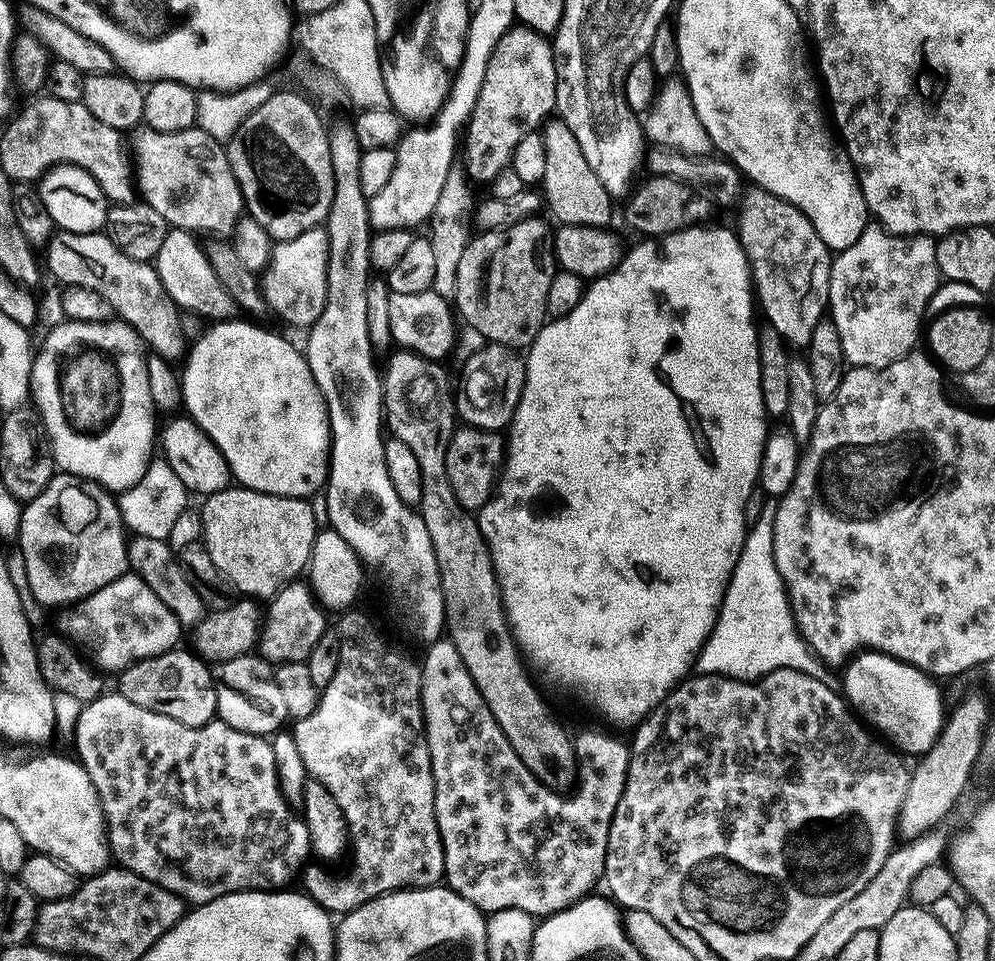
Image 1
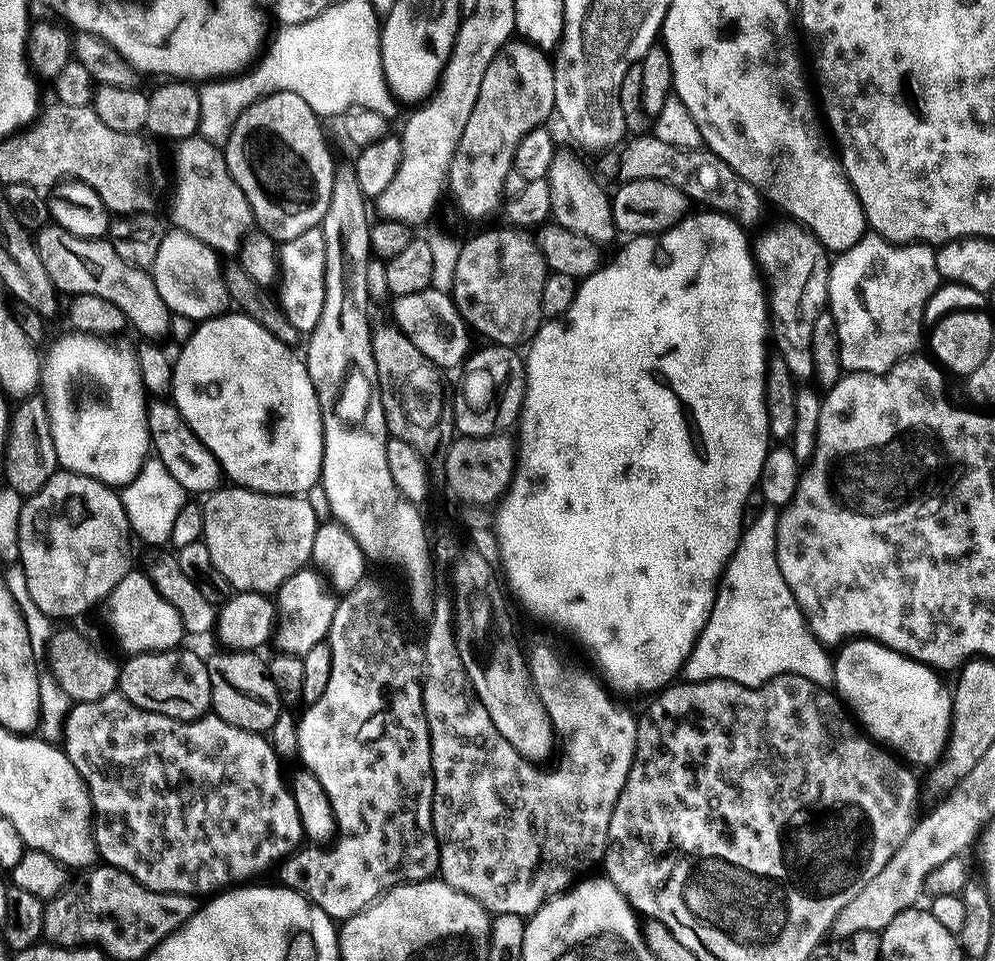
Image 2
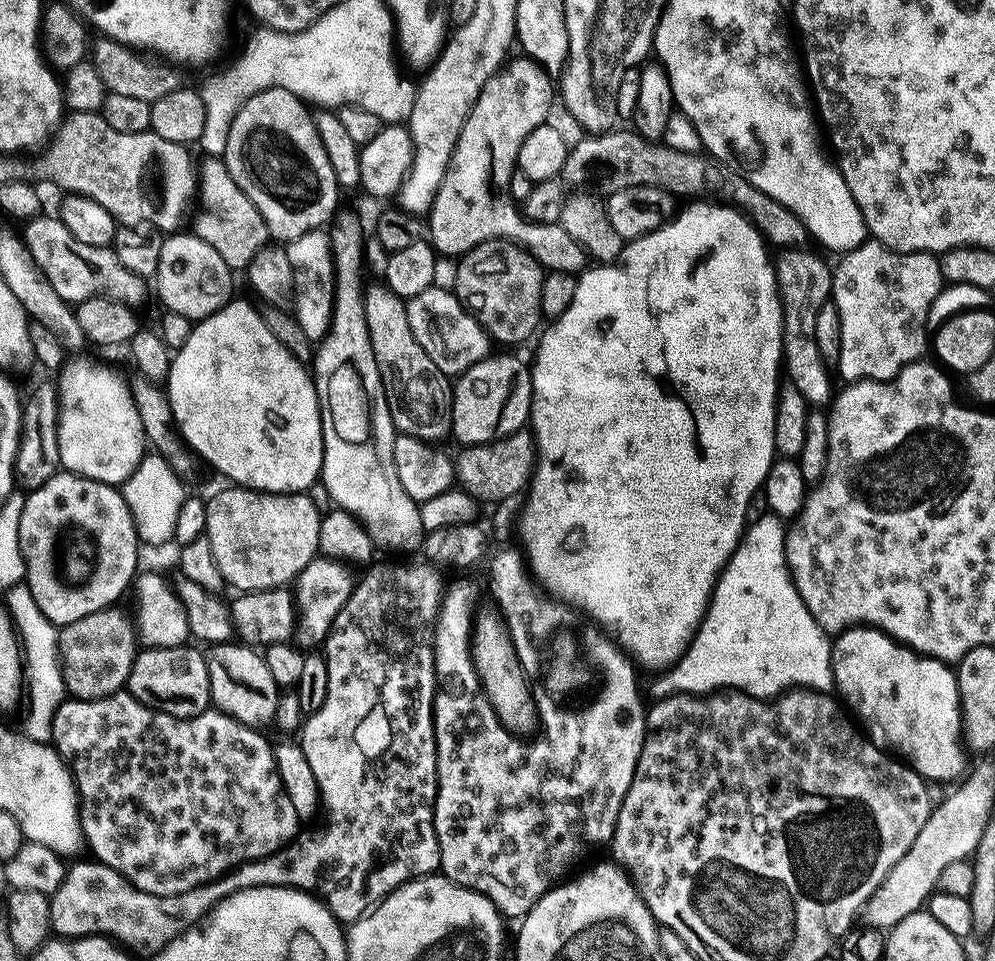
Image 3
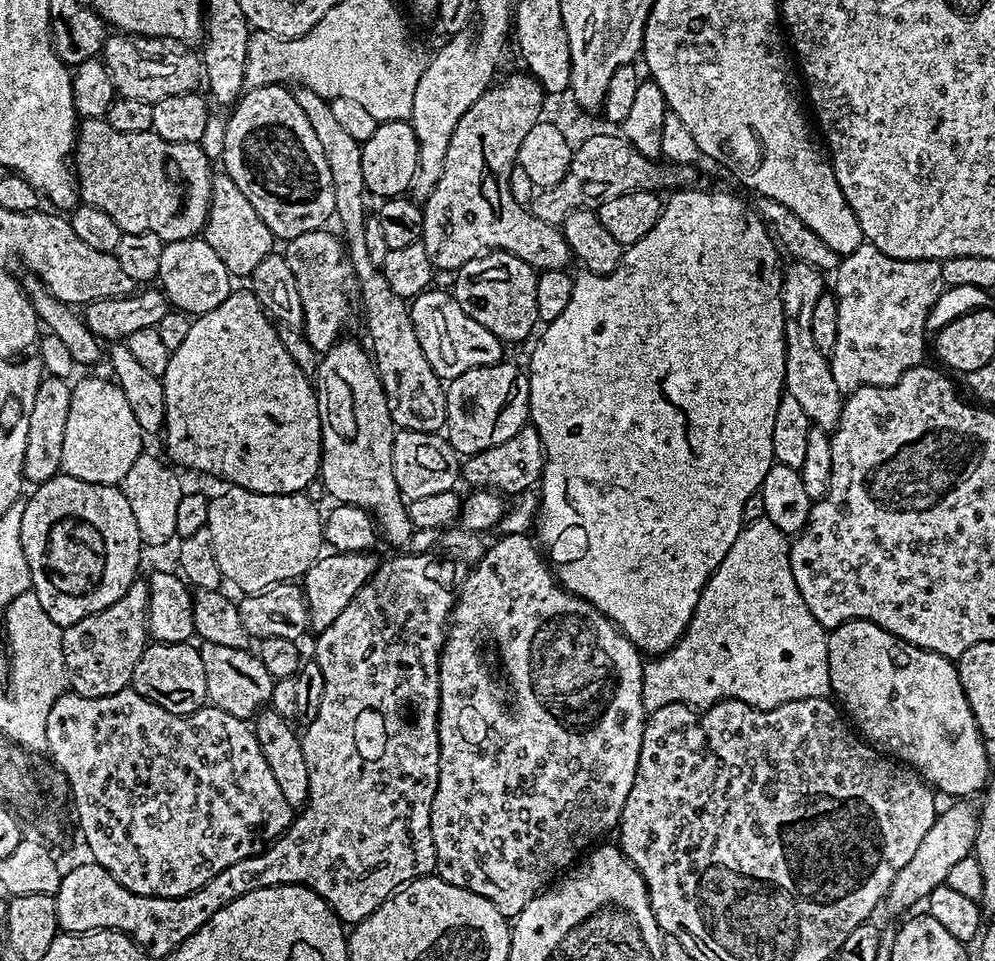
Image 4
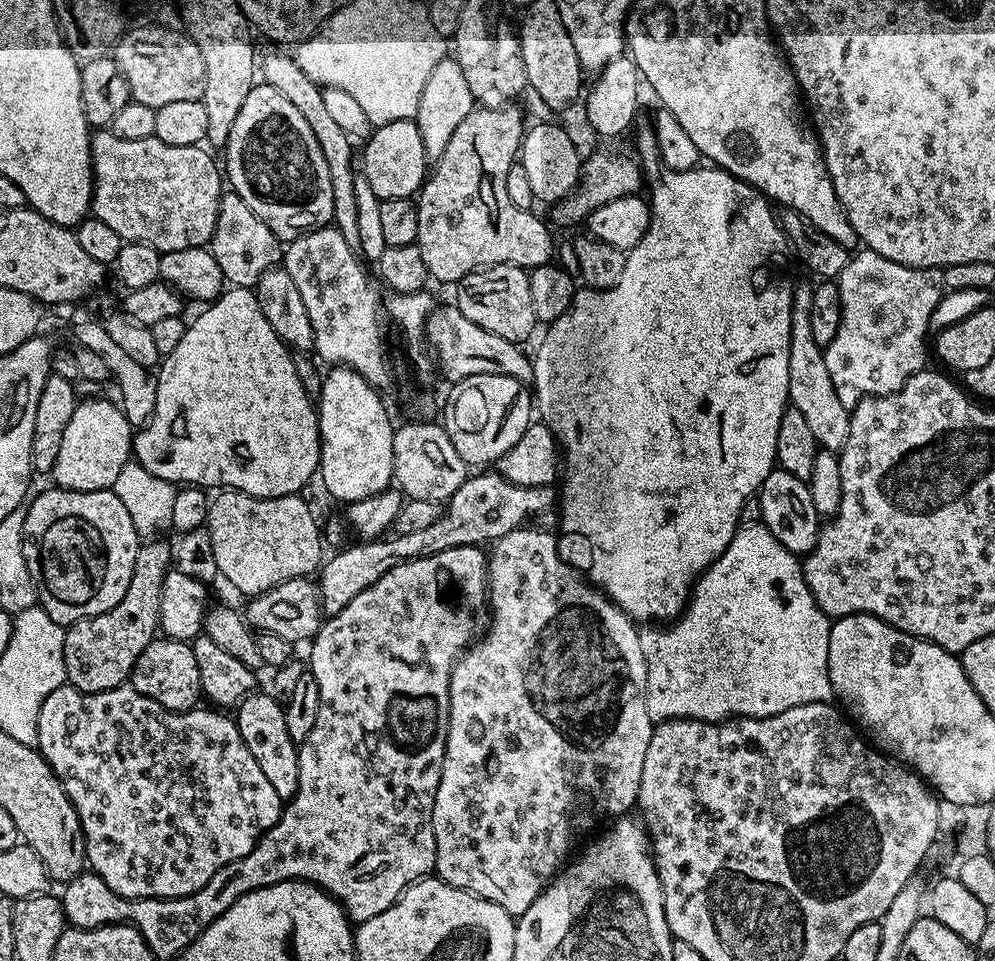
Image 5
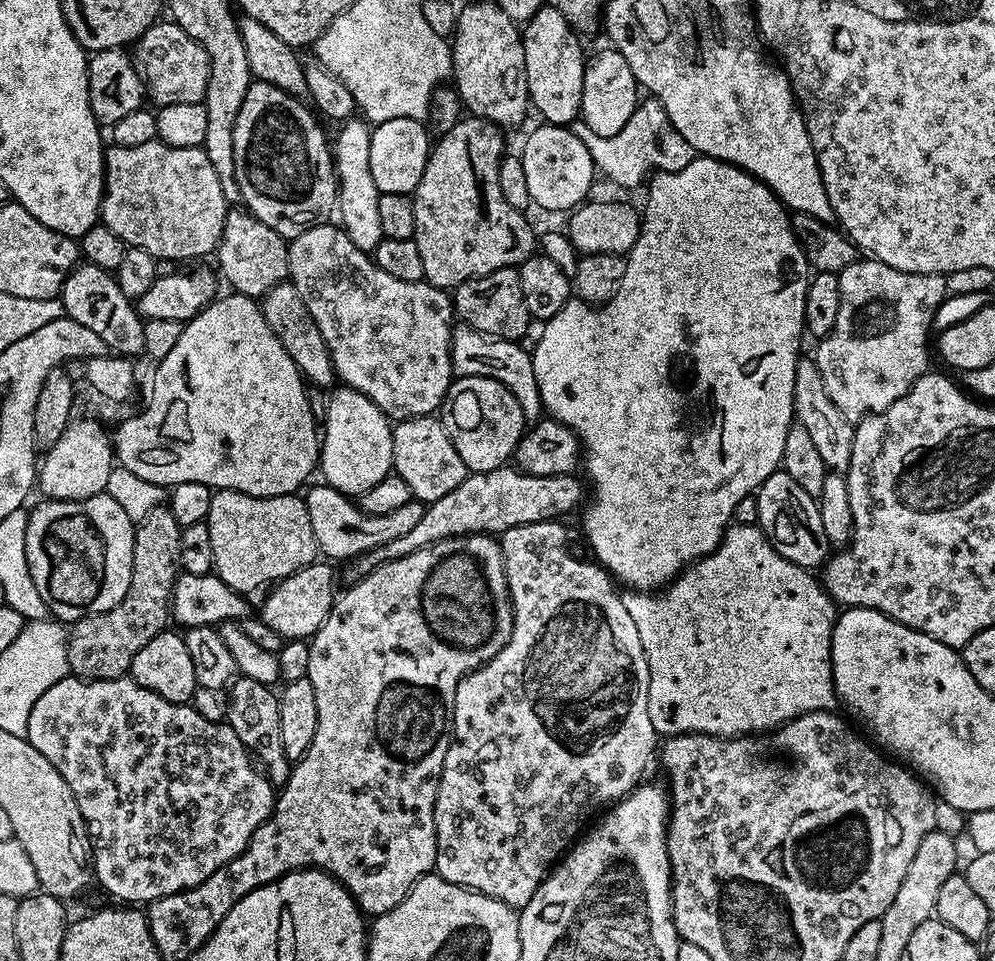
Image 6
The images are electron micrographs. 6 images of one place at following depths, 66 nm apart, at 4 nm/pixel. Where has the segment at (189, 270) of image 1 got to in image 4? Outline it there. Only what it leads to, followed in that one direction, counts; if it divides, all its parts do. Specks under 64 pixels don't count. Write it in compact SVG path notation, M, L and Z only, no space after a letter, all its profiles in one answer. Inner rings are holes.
M192 237L167 241L161 255L157 281L169 303L177 310L191 316L204 315L231 295L234 285L231 272L226 270L222 258L203 238Z

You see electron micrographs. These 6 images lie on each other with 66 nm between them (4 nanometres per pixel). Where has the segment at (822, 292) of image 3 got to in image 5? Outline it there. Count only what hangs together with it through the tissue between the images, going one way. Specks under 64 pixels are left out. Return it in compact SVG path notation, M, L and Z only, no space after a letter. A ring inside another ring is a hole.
M795 285L792 293L792 321L790 322L790 382L788 398L791 407L797 408L806 417L817 445L839 453L850 434L850 409L842 406L838 393L834 391L834 382L830 382L830 370L826 370L824 349L814 342L814 334L810 331L810 302L813 285Z

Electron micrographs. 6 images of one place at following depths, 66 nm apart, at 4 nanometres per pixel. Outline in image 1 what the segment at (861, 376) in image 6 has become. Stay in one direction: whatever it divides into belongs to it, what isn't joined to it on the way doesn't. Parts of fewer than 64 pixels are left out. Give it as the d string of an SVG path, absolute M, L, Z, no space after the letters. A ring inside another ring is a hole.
M872 222L868 227L862 230L862 234L858 238L858 242L854 242L854 246L850 246L844 252L835 253L832 269L830 270L830 290L828 291L828 306L830 309L830 319L832 325L838 330L838 338L842 338L842 350L844 351L844 359L849 365L857 368L881 368L882 366L890 366L890 362L900 360L903 356L908 355L917 347L916 339L921 339L922 324L920 328L920 319L925 319L927 304L931 300L931 296L939 290L942 285L942 277L940 267L938 266L938 258L936 257L936 240L931 236L896 236L892 232L880 227L879 224Z

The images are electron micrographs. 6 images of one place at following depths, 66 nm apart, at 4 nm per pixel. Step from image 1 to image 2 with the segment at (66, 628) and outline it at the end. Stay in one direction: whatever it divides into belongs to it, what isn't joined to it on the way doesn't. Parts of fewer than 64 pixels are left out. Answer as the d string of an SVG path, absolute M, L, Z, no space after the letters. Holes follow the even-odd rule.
M129 570L114 586L114 590L106 598L108 604L108 624L120 643L124 654L137 652L167 652L168 649L177 647L180 639L185 639L186 633L182 626L182 618L178 618L178 610L154 590L150 578L143 571Z

